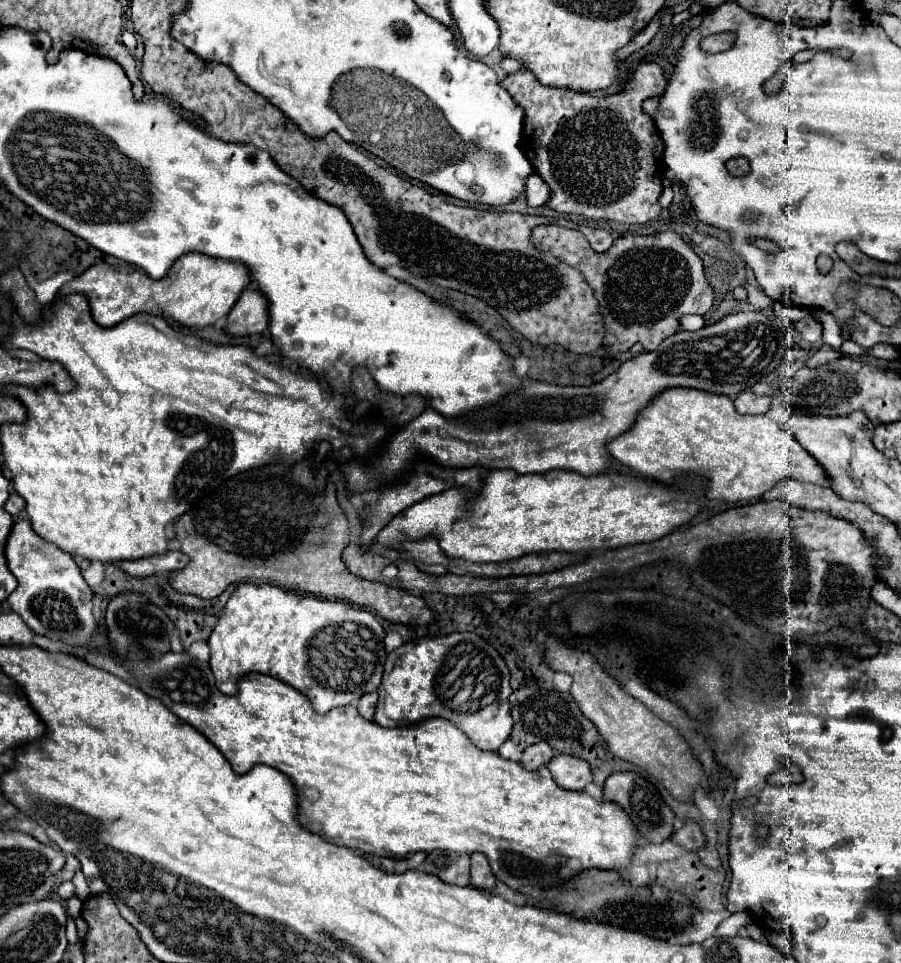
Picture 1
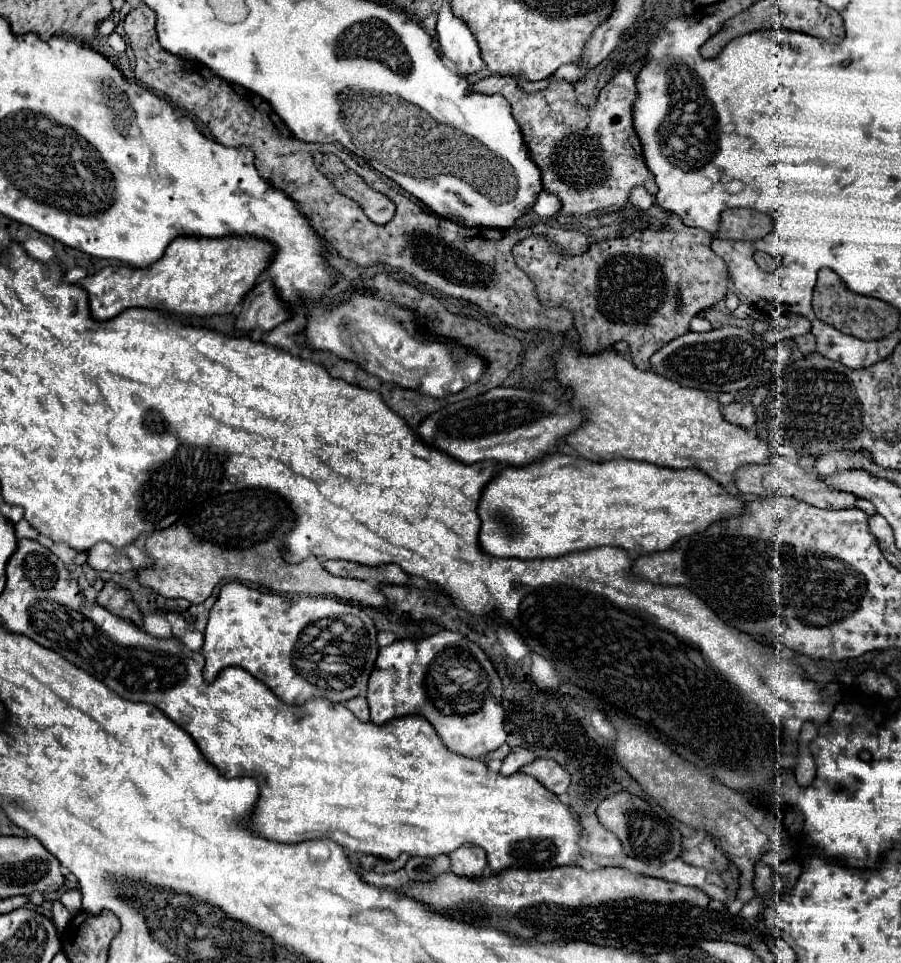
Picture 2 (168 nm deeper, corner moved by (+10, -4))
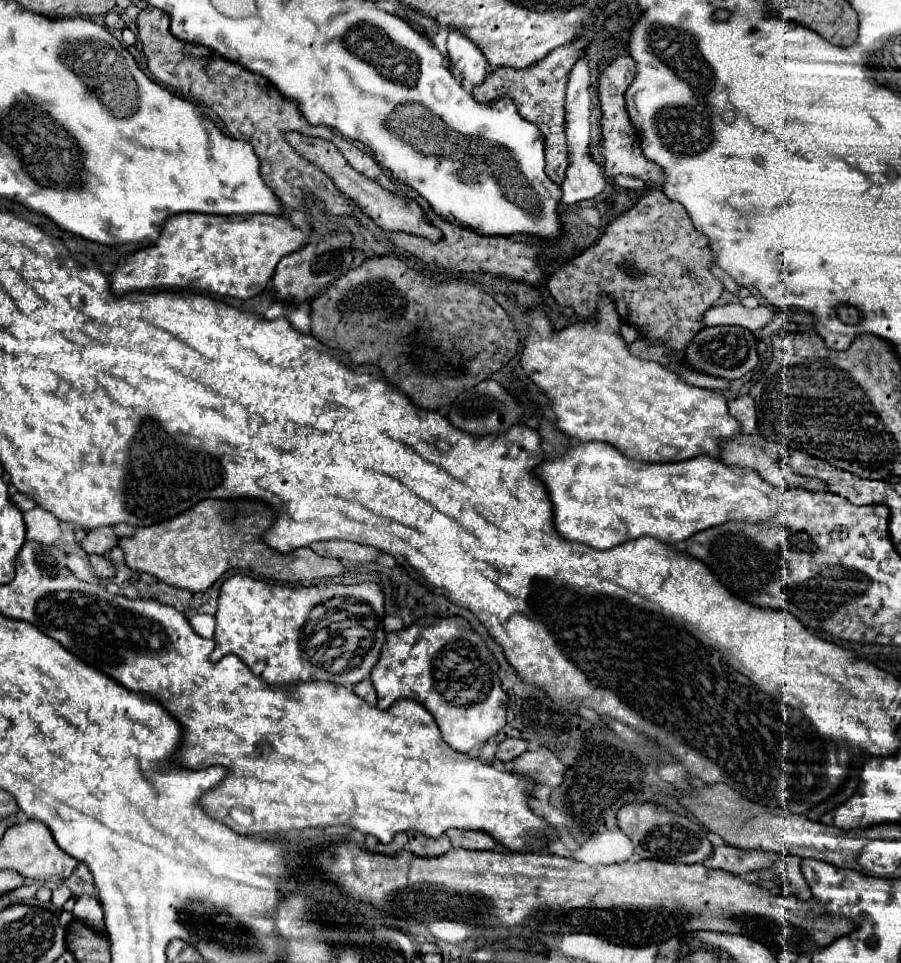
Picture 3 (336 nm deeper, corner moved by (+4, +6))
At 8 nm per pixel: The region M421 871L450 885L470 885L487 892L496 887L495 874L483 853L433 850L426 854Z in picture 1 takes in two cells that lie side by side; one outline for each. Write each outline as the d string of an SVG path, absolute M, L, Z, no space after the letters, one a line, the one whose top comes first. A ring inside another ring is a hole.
M433 850L426 854L421 871L450 885L470 884L470 854Z
M470 853L470 886L477 890L489 891L496 887L496 877L485 854Z

